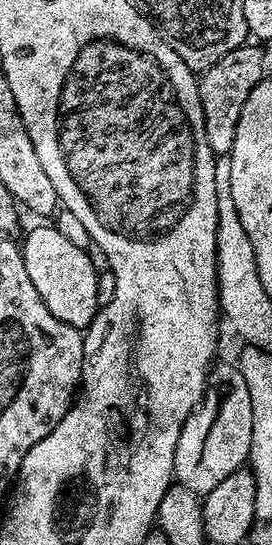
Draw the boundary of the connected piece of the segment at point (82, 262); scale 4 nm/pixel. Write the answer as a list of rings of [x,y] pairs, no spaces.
[[[43,225],[25,232],[21,240],[22,256],[24,257],[24,269],[28,269],[28,278],[32,280],[32,285],[36,285],[36,293],[40,293],[40,301],[48,305],[52,317],[64,321],[64,325],[72,325],[79,329],[89,327],[90,322],[98,316],[100,310],[98,298],[96,297],[96,285],[98,284],[99,268],[94,267],[94,263],[89,259],[87,248],[72,245],[64,233],[60,233],[57,226]]]

